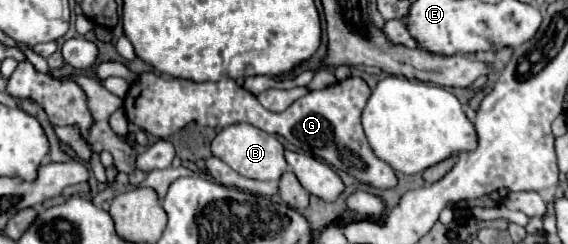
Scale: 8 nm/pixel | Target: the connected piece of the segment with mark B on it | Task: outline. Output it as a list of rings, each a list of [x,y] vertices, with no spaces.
[[[246,122],[222,128],[216,134],[216,138],[212,140],[210,150],[214,156],[218,156],[222,162],[226,162],[232,170],[236,170],[238,174],[242,174],[246,178],[254,178],[254,180],[278,180],[280,174],[284,174],[284,170],[288,168],[288,164],[284,160],[284,148],[278,142],[278,138],[274,134],[258,130],[256,126],[246,124]]]

